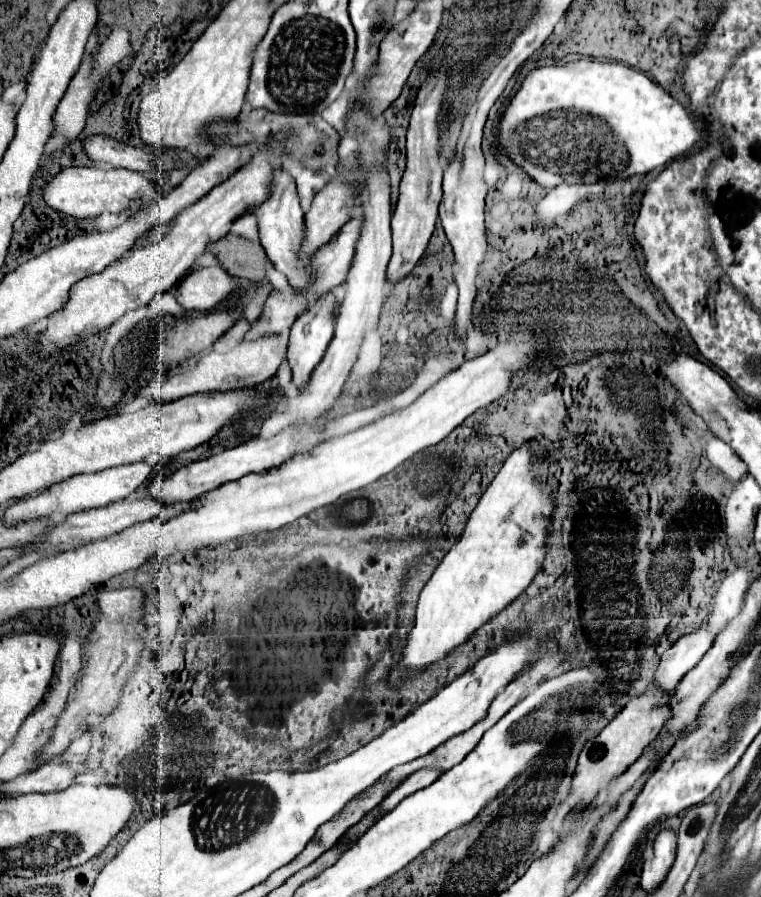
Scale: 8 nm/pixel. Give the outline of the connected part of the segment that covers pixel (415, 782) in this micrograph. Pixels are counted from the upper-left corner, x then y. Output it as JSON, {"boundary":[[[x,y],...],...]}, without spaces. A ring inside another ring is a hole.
{"boundary":[[[420,769],[418,773],[414,773],[414,775],[410,775],[408,779],[404,779],[394,791],[390,791],[388,797],[384,797],[384,801],[380,803],[380,809],[392,811],[404,797],[408,797],[408,795],[412,795],[412,793],[416,793],[416,791],[428,787],[428,785],[434,783],[440,775],[442,775],[442,771],[438,771],[438,769]]]}

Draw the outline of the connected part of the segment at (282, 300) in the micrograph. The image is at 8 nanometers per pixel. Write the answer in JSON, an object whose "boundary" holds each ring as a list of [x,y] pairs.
{"boundary":[[[288,287],[286,291],[274,289],[264,303],[262,315],[250,323],[250,329],[256,331],[256,335],[246,335],[248,339],[264,337],[264,335],[280,335],[282,331],[290,329],[296,315],[310,303],[312,297],[300,297],[296,289]]]}

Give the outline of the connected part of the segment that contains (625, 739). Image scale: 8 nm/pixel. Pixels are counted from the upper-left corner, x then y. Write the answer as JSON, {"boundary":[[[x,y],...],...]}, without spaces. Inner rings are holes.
{"boundary":[[[648,689],[644,695],[632,699],[602,729],[602,733],[598,737],[586,741],[586,745],[578,757],[578,765],[574,769],[572,785],[570,785],[570,793],[568,793],[572,809],[584,811],[604,785],[608,785],[612,779],[616,779],[620,773],[624,773],[644,753],[644,749],[662,731],[668,717],[672,717],[672,713],[668,709],[668,699],[670,699],[670,695],[656,691],[656,689]]]}

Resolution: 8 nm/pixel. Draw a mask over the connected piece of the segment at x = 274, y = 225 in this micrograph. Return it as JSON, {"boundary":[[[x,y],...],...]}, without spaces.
{"boundary":[[[280,167],[280,173],[276,173],[276,181],[272,181],[272,193],[268,195],[268,201],[256,209],[258,219],[258,231],[262,247],[268,255],[268,259],[274,263],[278,271],[282,271],[288,277],[288,283],[296,289],[306,289],[312,283],[312,271],[310,271],[310,259],[300,259],[298,249],[304,239],[304,211],[298,203],[296,185],[294,179]]]}

